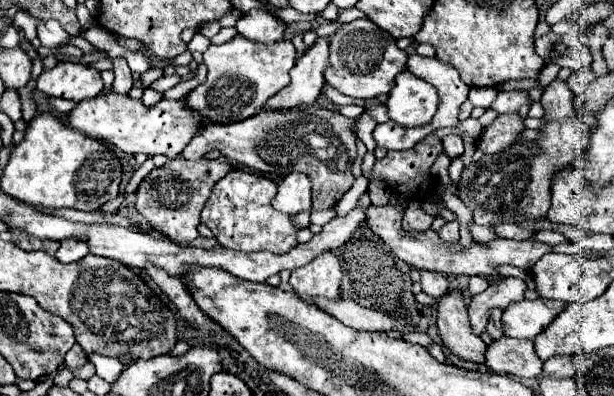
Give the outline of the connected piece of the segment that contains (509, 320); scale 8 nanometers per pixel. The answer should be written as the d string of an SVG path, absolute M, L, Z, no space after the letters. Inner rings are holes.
M520 300L510 304L502 314L504 336L536 338L560 312L564 304L556 300Z

